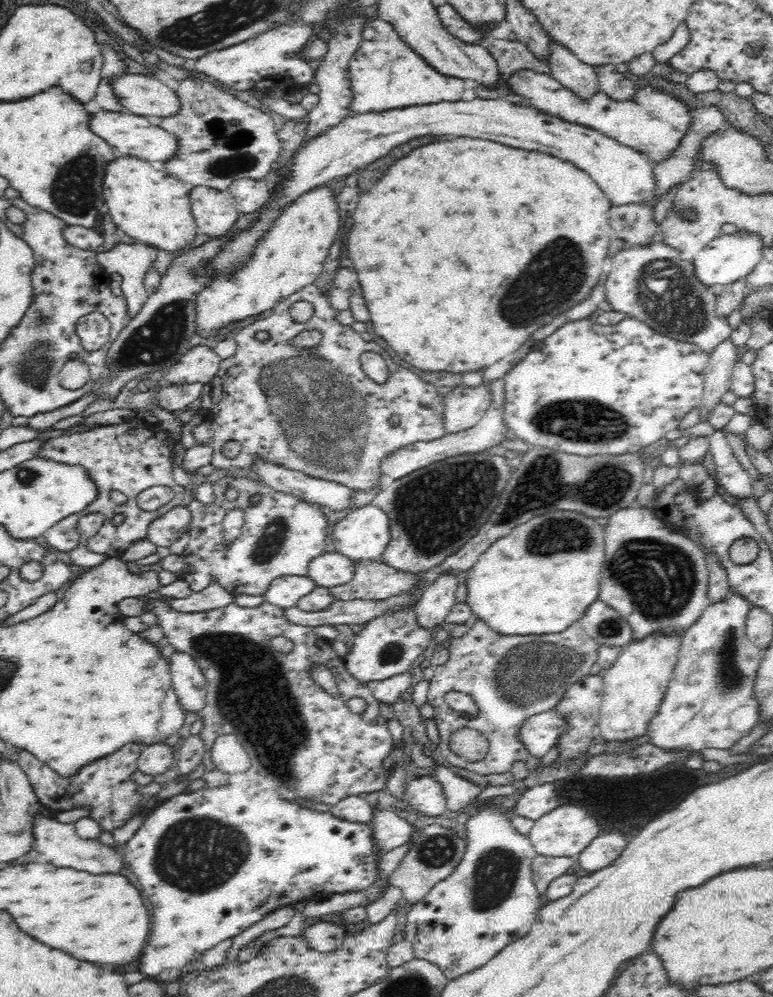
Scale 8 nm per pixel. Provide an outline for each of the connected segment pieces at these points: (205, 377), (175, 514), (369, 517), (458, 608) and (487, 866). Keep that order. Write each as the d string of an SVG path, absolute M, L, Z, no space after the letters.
M196 344L186 349L180 359L172 365L164 377L165 383L210 382L219 372L223 362L220 354L210 344Z
M180 505L154 520L150 524L148 537L158 546L169 547L178 542L184 536L184 532L189 532L190 524L192 524L192 510L186 505Z
M372 503L354 508L336 524L332 537L336 552L352 560L380 559L392 540L392 517Z
M458 602L442 622L432 626L424 625L418 619L416 605L388 607L379 615L365 622L362 630L355 634L353 646L344 658L346 667L358 681L362 682L367 680L383 681L400 674L406 674L416 664L418 656L424 654L424 650L432 644L435 632L439 628L444 626L445 623L464 624L472 614L472 608L470 608L468 602Z
M496 798L486 801L481 807L474 814L470 814L464 824L466 850L459 863L444 880L429 890L424 899L412 904L406 920L405 938L414 943L416 957L438 965L449 979L484 966L496 956L497 951L510 944L494 942L494 936L490 934L512 934L514 938L526 936L544 906L542 891L534 884L532 873L532 864L539 854L531 838L514 825L514 809L506 808Z

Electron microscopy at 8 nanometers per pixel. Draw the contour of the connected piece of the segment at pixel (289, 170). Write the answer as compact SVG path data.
M478 98L472 102L438 102L422 104L408 108L389 108L381 111L356 111L344 117L325 131L308 137L293 152L291 159L273 189L271 199L262 210L258 210L251 221L234 231L219 249L193 268L193 276L203 276L203 286L208 288L220 278L232 278L244 270L254 258L260 242L270 234L280 216L300 200L306 192L340 178L352 176L376 160L388 156L396 146L420 138L420 136L472 136L496 140L502 144L512 144L516 148L532 148L562 157L584 169L604 189L613 206L652 206L660 204L658 175L654 171L655 163L633 148L624 146L618 140L602 134L592 128L570 124L559 118L553 118L543 112L532 112L530 108L516 108L506 100Z

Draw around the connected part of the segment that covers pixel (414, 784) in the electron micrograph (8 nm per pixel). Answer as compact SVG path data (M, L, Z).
M430 774L409 782L405 795L405 806L418 814L442 816L448 811L443 787Z

